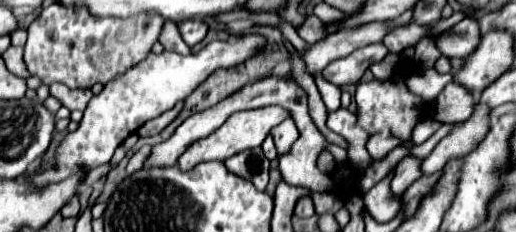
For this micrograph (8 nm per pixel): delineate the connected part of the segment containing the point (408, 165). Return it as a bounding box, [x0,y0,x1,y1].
[391,156,423,196]

